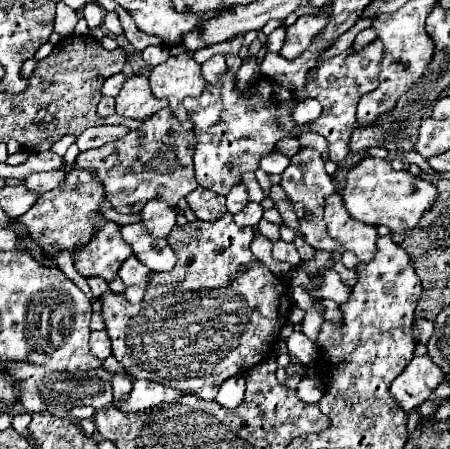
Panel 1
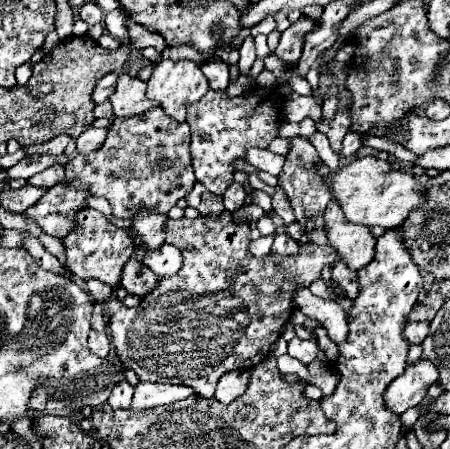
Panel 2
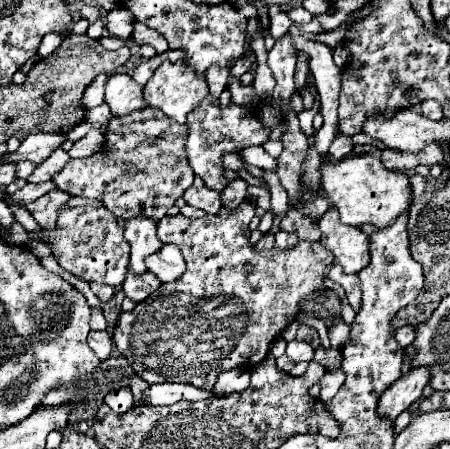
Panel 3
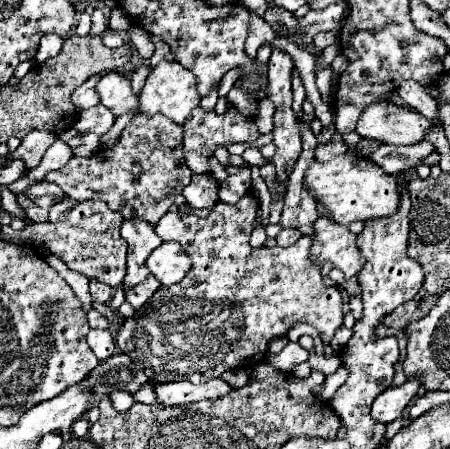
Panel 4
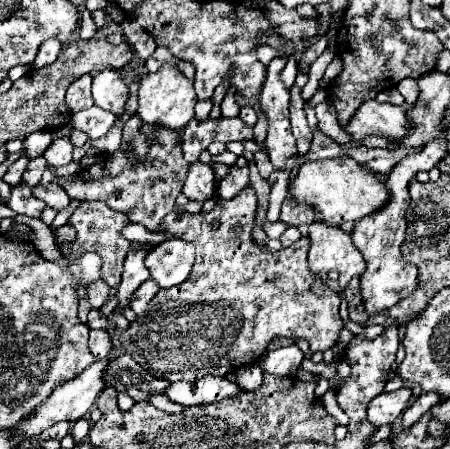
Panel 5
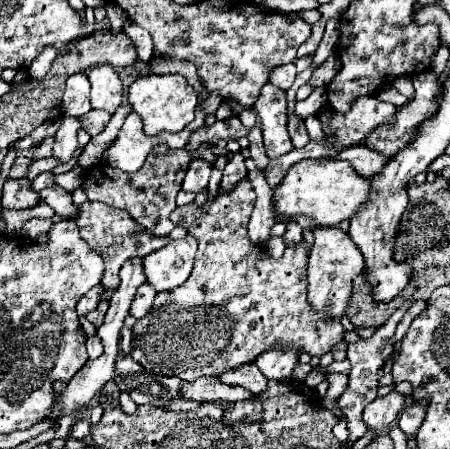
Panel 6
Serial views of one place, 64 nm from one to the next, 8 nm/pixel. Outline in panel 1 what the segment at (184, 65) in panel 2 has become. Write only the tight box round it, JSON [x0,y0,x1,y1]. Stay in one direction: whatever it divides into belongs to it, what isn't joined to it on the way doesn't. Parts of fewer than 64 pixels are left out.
[150,50,204,120]

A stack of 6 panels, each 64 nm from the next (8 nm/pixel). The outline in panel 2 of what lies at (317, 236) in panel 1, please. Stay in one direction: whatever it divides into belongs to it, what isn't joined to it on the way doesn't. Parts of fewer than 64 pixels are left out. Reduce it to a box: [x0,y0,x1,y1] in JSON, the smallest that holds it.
[278,136,332,246]

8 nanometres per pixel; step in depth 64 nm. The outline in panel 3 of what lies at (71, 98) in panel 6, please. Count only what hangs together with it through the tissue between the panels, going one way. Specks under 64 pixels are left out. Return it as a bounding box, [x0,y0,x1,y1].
[82,74,108,108]

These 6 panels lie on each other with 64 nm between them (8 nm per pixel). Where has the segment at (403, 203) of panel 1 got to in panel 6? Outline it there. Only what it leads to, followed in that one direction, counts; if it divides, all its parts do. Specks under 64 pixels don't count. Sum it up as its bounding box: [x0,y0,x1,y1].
[276,158,370,226]

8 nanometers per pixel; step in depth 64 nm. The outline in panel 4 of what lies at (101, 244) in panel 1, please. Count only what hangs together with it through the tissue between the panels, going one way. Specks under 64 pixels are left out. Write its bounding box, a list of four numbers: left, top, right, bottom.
[10,202,126,288]

